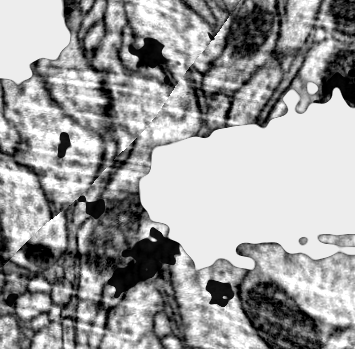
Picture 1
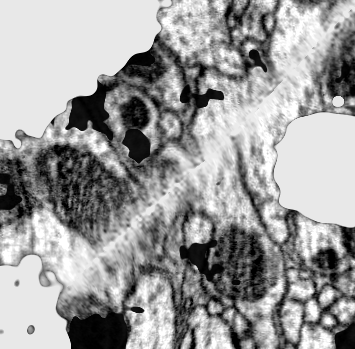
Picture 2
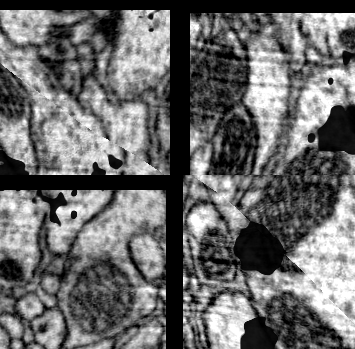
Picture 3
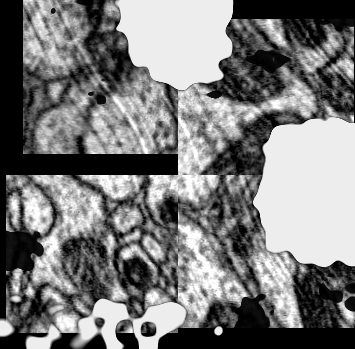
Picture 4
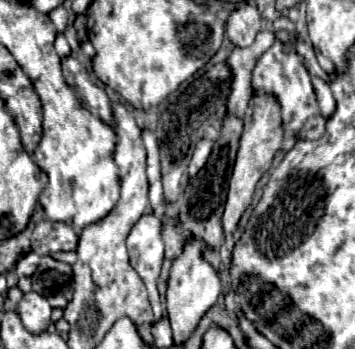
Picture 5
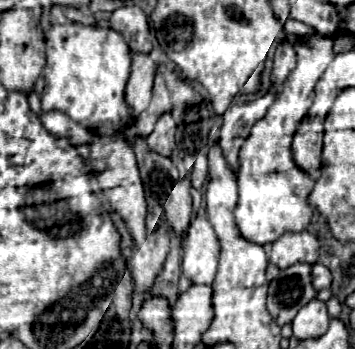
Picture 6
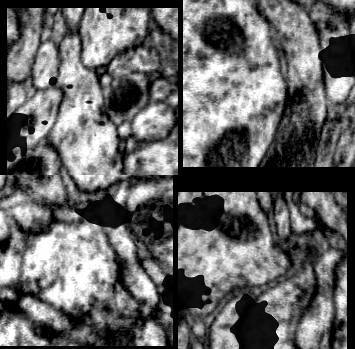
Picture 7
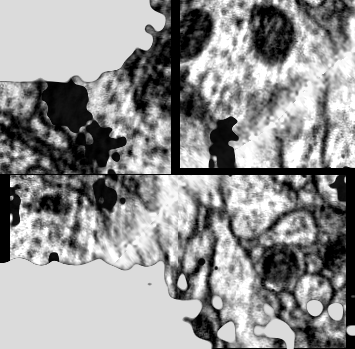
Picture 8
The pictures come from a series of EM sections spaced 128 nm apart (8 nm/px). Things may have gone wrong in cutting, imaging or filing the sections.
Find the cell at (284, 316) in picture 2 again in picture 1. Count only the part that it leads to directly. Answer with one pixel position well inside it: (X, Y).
(69, 332)

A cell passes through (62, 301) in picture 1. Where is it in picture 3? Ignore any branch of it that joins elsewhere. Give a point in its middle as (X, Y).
(30, 307)

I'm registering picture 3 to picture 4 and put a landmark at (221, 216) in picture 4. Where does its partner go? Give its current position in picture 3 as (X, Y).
(309, 65)

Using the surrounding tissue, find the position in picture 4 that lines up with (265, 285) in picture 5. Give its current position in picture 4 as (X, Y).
(267, 121)

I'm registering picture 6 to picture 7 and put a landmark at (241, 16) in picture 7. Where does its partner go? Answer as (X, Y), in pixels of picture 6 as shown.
(63, 194)

